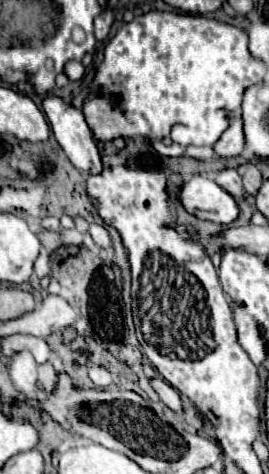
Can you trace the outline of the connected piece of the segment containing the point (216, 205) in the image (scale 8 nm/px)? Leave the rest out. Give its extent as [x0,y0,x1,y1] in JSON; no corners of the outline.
[176,175,238,225]

